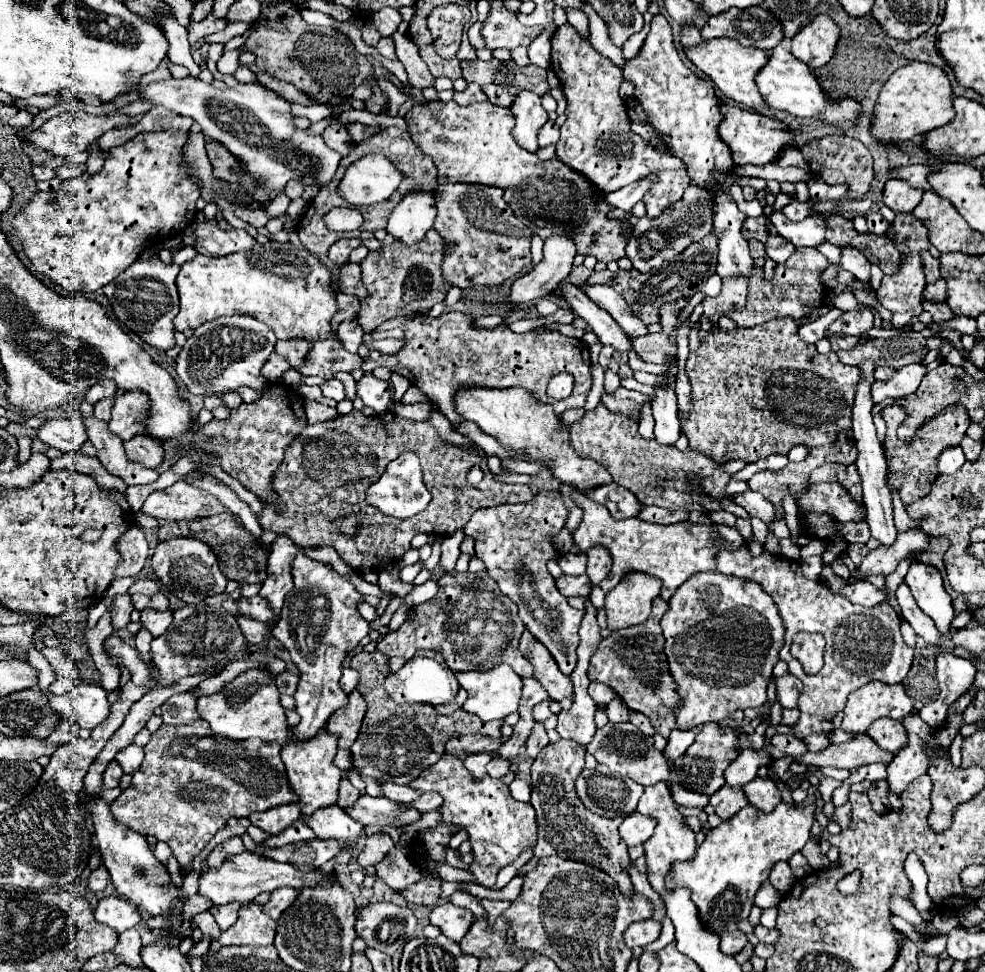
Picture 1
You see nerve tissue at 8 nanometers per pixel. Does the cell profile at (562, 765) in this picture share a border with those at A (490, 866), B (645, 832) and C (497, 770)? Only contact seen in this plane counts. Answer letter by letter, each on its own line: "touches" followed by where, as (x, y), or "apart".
A: touches (536, 823)
B: touches (619, 834)
C: apart

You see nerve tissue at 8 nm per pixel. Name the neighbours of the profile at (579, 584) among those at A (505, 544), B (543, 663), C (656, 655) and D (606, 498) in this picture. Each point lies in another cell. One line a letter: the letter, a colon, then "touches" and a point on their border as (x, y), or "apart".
A: touches (559, 590)
B: apart
C: apart
D: apart

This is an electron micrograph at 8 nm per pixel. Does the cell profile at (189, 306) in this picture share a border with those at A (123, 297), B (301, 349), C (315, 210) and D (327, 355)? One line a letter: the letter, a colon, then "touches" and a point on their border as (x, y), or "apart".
A: touches (178, 298)
B: touches (296, 337)
C: touches (308, 251)
D: touches (325, 339)

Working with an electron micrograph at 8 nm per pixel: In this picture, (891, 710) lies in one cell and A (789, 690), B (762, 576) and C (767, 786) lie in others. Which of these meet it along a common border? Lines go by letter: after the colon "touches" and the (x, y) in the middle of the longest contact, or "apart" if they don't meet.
A: apart
B: touches (859, 688)
C: apart

